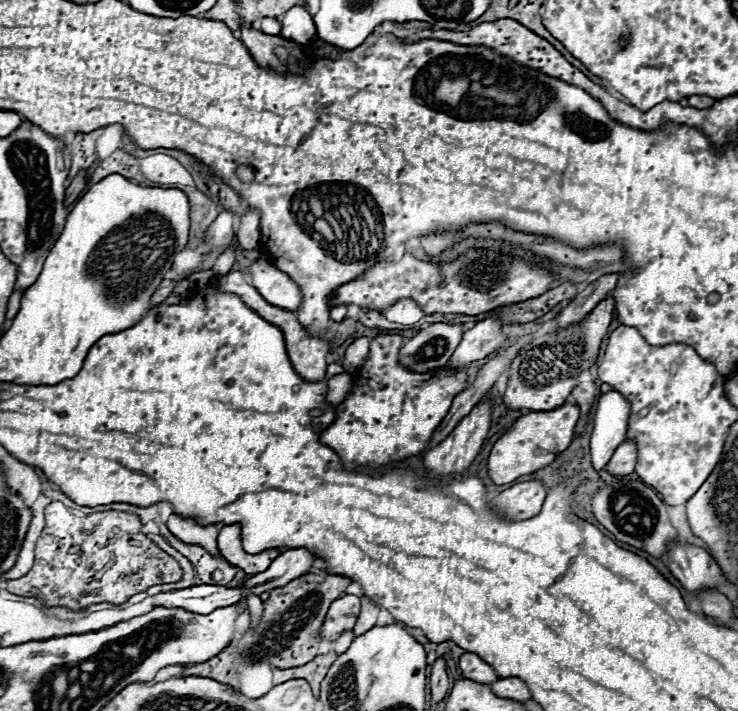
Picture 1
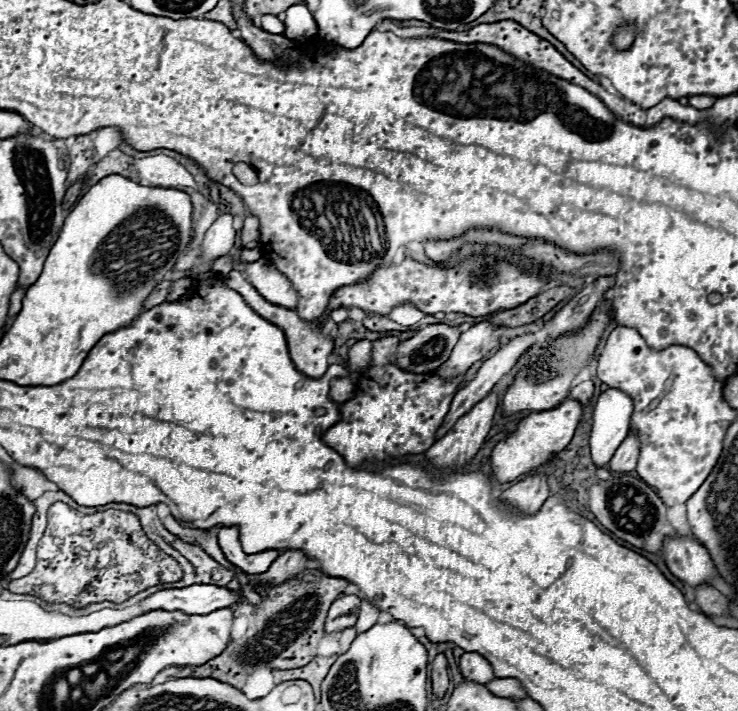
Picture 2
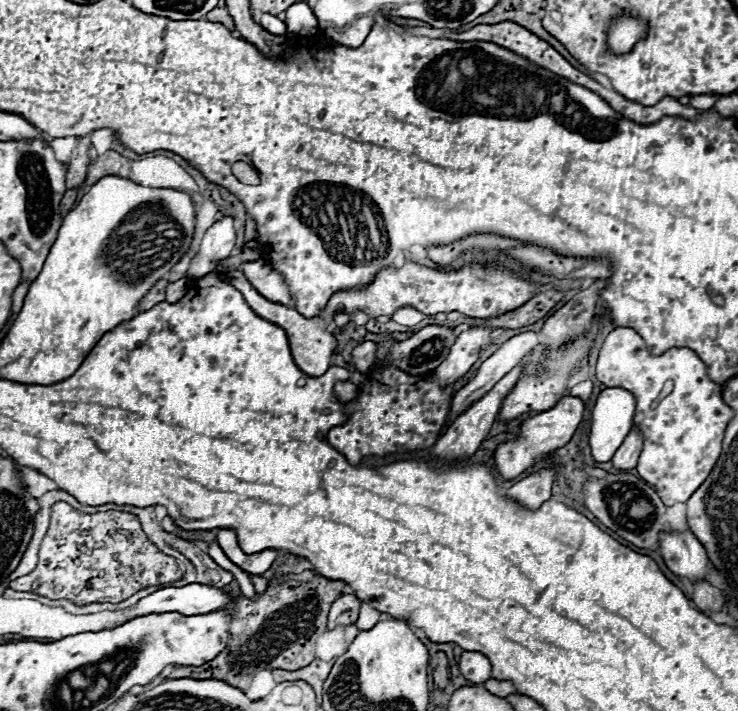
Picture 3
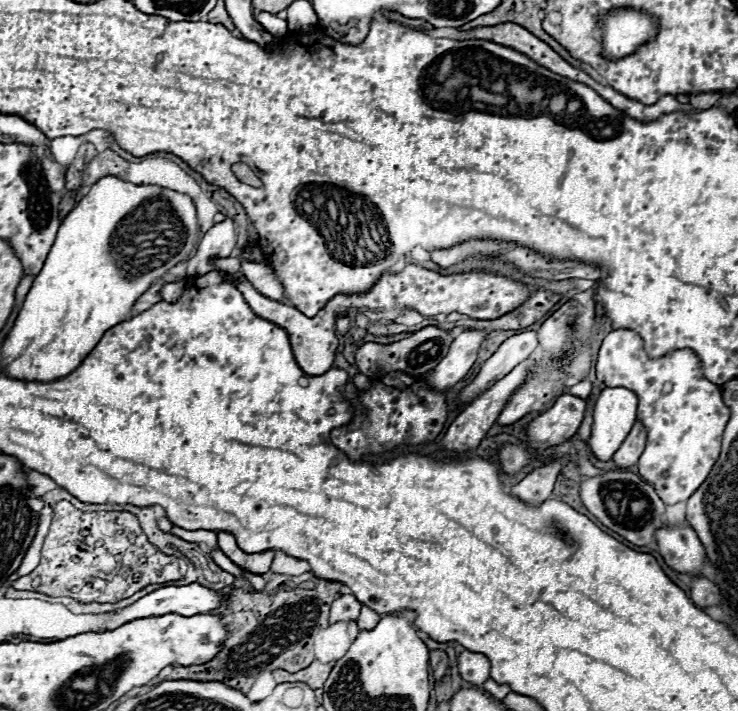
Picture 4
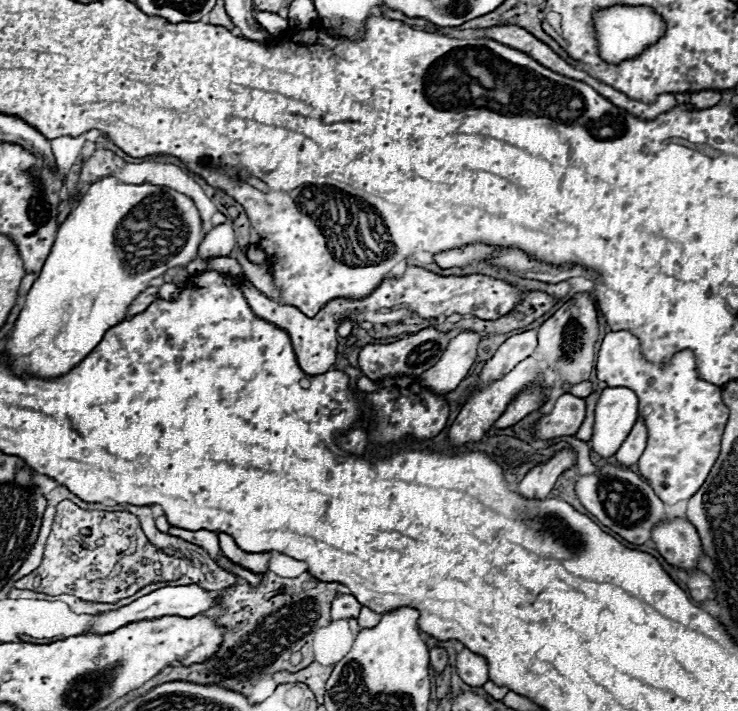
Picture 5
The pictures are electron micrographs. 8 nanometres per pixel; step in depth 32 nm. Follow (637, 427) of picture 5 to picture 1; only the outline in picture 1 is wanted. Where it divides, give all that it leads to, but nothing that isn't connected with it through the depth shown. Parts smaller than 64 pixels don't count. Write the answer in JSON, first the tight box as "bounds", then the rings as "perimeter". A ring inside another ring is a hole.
{"bounds":[606,440,636,476],"perimeter":[[[624,440],[616,448],[616,452],[614,452],[612,460],[608,462],[606,470],[612,476],[626,476],[626,474],[634,472],[634,466],[636,466],[636,442],[634,440]]]}

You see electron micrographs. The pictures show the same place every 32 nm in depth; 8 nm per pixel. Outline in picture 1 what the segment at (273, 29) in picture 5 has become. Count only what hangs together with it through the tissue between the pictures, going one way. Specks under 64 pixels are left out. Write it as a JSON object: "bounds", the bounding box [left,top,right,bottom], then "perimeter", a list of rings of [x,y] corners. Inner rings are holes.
{"bounds":[258,16,282,34],"perimeter":[[[266,16],[266,18],[260,18],[260,24],[258,24],[258,28],[262,30],[262,32],[268,32],[268,34],[280,34],[282,32],[282,24],[276,20],[276,18],[270,18],[270,16]]]}

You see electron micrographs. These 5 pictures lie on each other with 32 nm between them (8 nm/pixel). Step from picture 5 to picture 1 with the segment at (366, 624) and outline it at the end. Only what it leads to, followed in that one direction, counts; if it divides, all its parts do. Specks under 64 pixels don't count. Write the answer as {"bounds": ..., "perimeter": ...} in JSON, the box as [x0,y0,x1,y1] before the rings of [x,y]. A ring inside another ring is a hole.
{"bounds":[354,598,380,636],"perimeter":[[[362,598],[362,612],[358,616],[358,622],[354,626],[354,634],[360,636],[360,632],[368,632],[368,628],[372,628],[376,624],[380,608],[376,604],[372,604],[372,600]]]}

